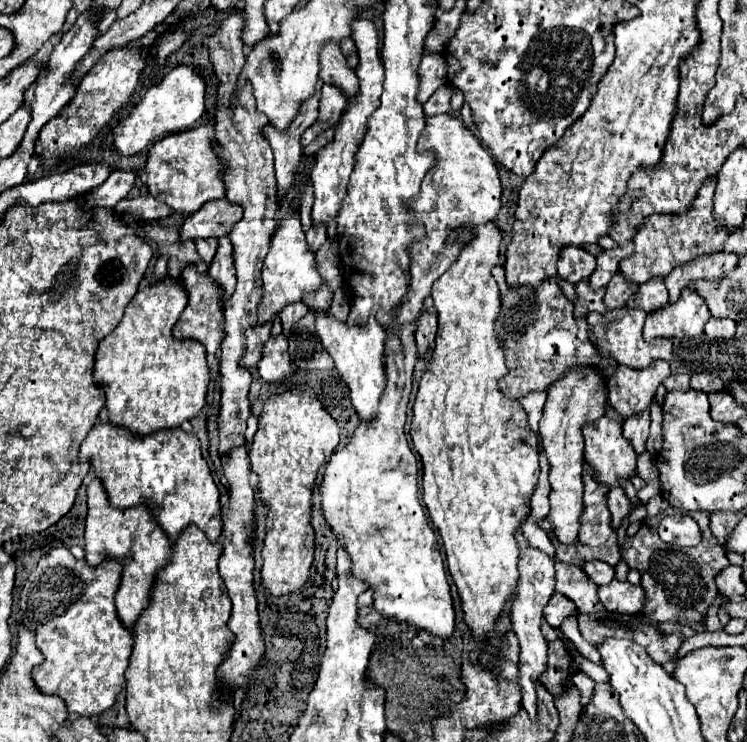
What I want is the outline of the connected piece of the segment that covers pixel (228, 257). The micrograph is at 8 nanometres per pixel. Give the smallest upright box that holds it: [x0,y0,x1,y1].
[208,236,234,298]

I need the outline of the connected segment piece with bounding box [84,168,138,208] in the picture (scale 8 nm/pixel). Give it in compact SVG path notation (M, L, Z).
M114 170L108 180L104 184L100 184L98 188L90 190L84 200L86 200L86 208L96 208L96 206L104 206L104 208L114 208L120 200L124 200L130 190L136 184L136 176L138 170Z

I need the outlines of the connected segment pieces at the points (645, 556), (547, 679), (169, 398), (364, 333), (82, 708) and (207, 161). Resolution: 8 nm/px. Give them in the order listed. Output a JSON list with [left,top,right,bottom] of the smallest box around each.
[[620,510,728,622],[540,620,574,696],[96,278,210,434],[316,306,386,422],[20,546,132,716],[144,124,224,216]]

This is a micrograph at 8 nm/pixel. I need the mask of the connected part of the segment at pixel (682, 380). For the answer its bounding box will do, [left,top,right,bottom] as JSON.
[662,374,690,390]

